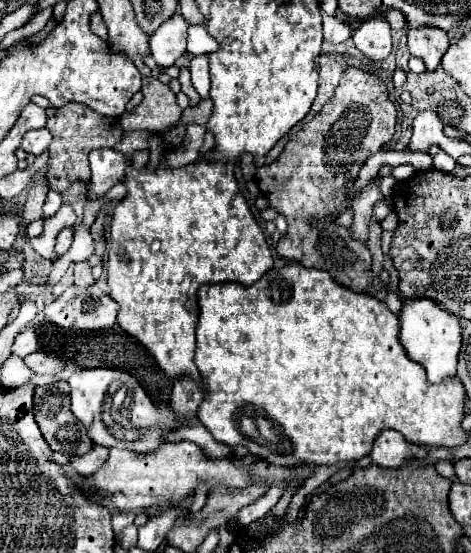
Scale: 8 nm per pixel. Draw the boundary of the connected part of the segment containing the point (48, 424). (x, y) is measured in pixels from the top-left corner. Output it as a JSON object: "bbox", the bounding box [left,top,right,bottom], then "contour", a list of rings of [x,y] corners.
{"bbox":[34,388,92,456],"contour":[[[36,388],[34,416],[44,434],[44,440],[54,452],[68,456],[82,456],[90,452],[92,440],[88,438],[84,424],[80,424],[70,412],[68,394]]]}

